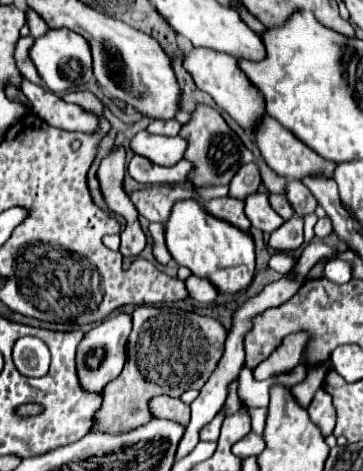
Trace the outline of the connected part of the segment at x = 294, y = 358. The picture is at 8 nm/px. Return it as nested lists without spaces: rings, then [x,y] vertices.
[[[293,334],[293,336],[287,336],[283,340],[283,344],[269,356],[269,360],[261,362],[255,370],[253,370],[253,376],[257,380],[265,380],[273,374],[279,374],[279,372],[287,372],[291,368],[295,368],[299,362],[301,362],[301,354],[303,354],[303,348],[305,348],[305,342],[307,342],[307,336],[305,334]]]

